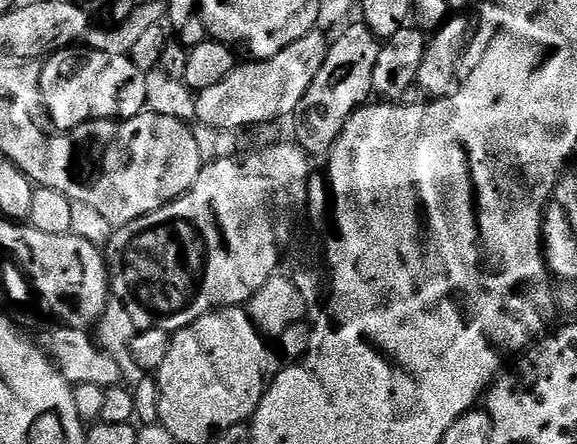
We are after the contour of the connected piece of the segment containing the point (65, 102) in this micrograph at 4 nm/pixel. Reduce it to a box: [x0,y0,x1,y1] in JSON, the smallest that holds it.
[40,46,146,130]

